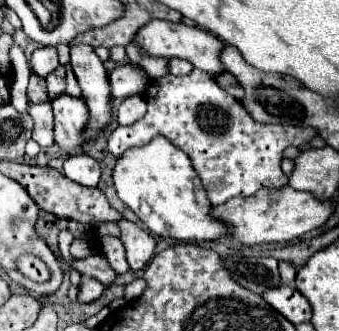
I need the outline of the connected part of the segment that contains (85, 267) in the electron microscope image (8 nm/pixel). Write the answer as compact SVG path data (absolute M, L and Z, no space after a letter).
M98 254L96 256L88 256L84 260L78 260L78 258L72 260L72 268L76 268L82 276L92 276L92 278L100 280L102 284L110 284L110 282L114 282L116 274L106 264L108 262L102 256L98 256Z

